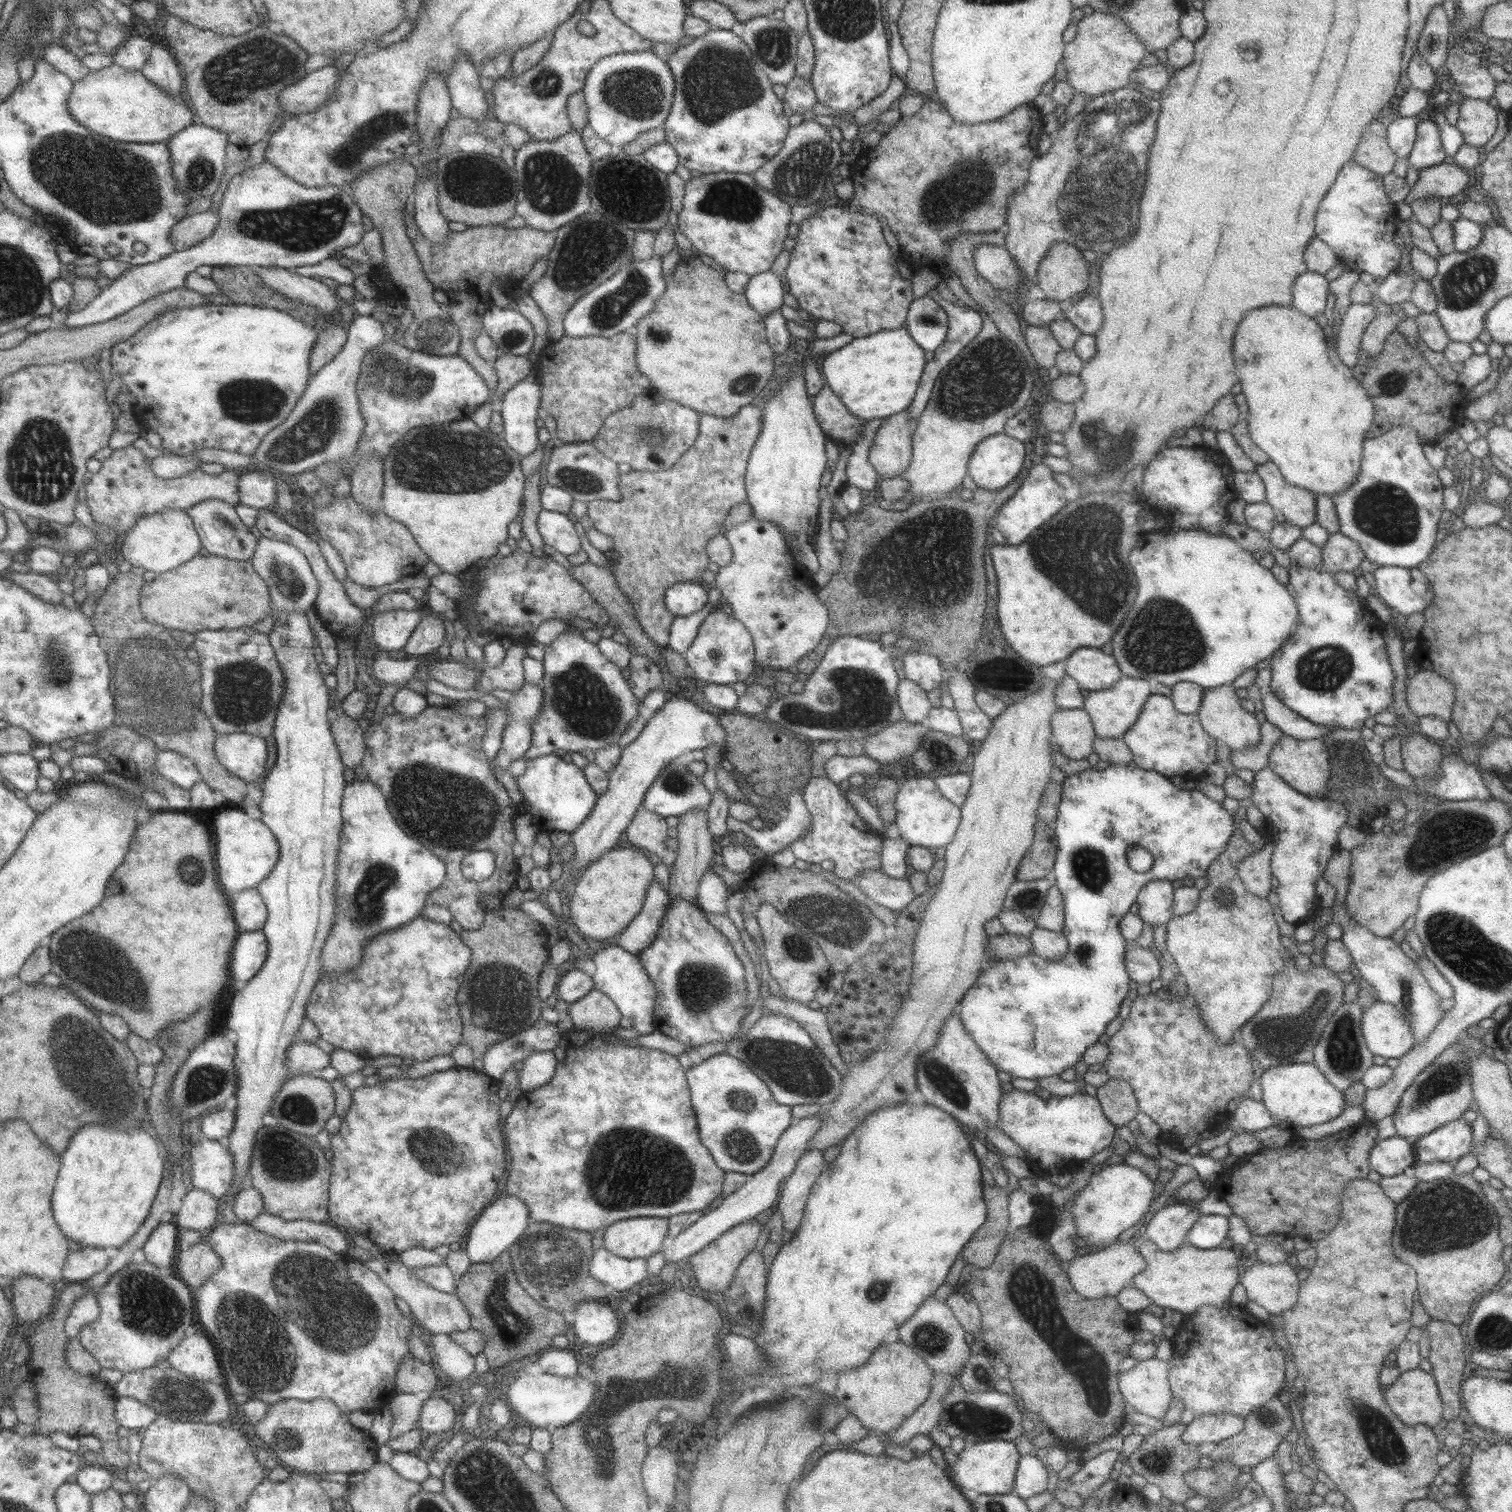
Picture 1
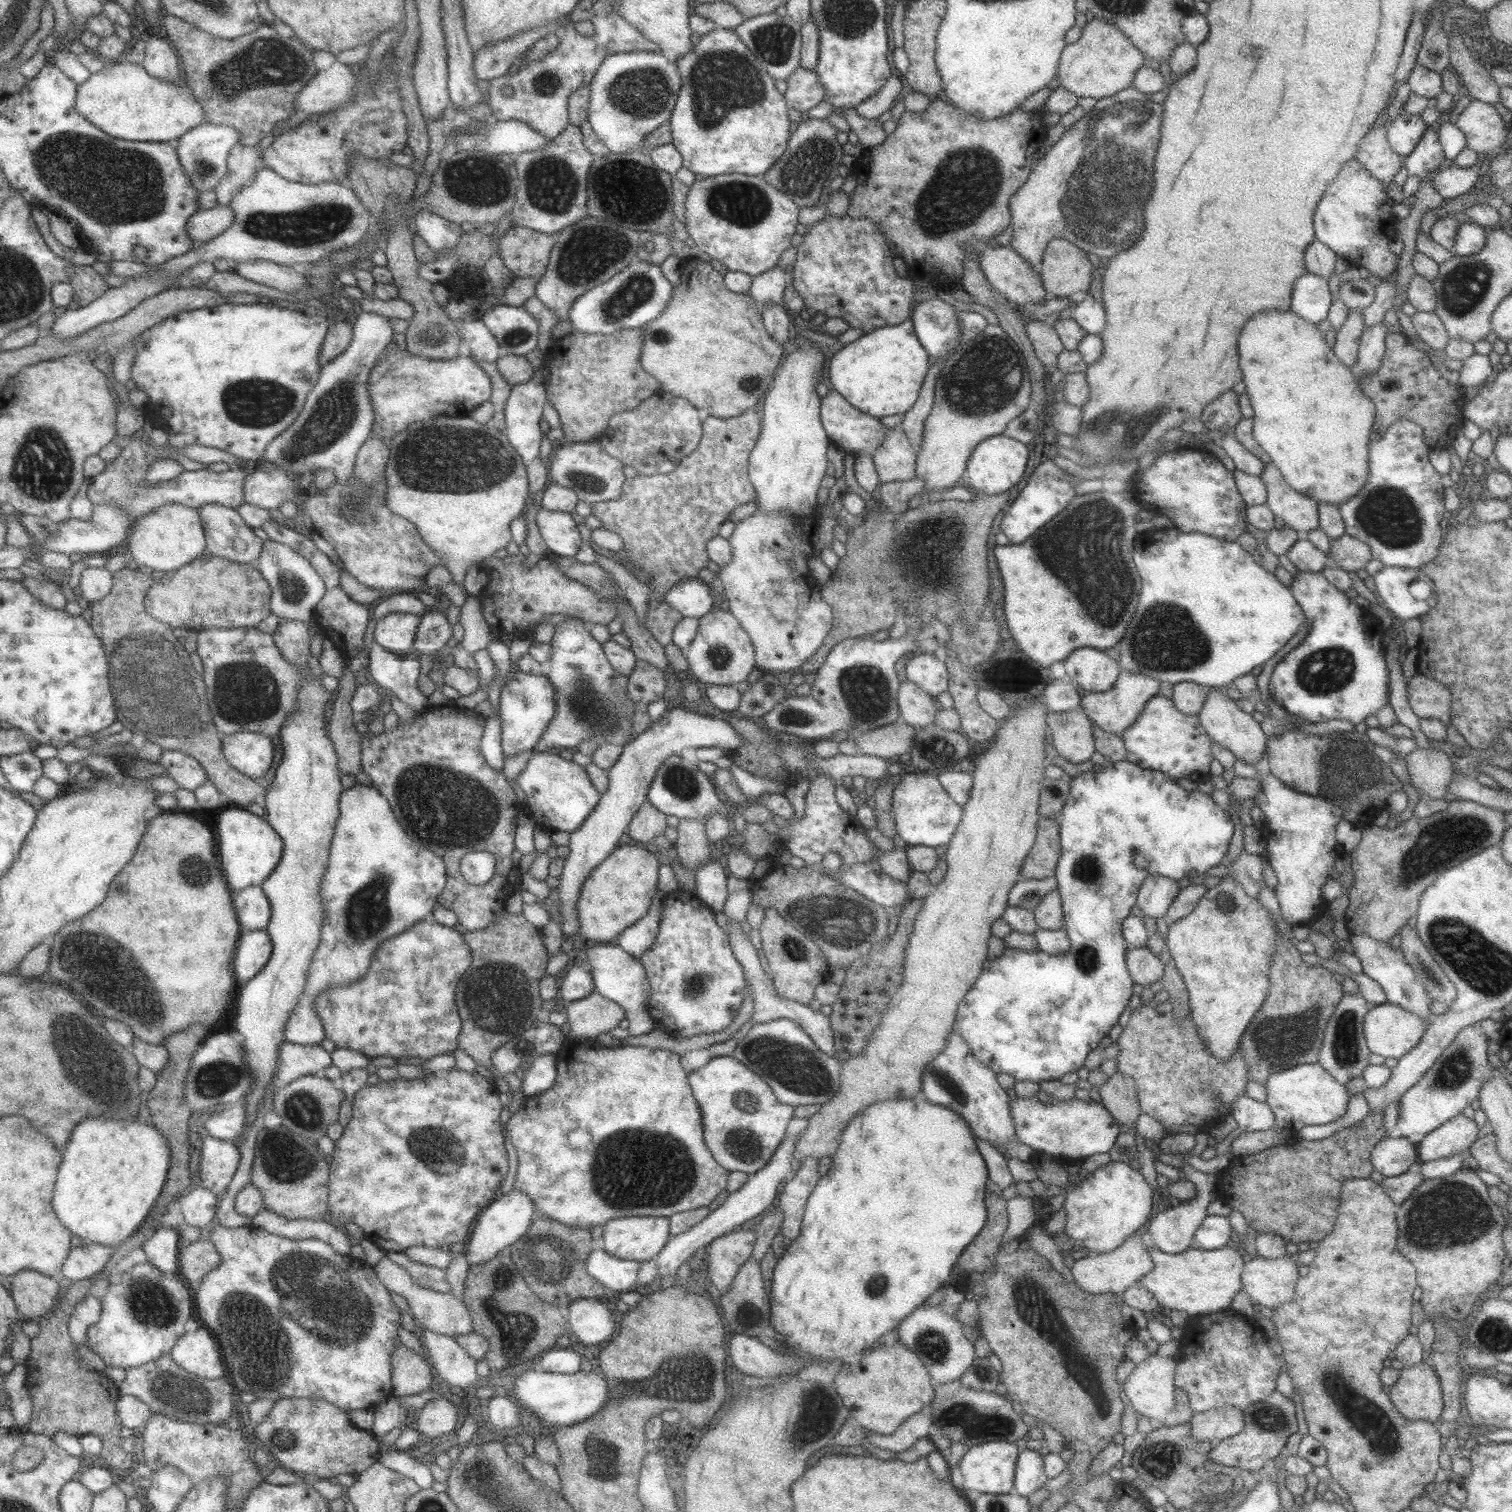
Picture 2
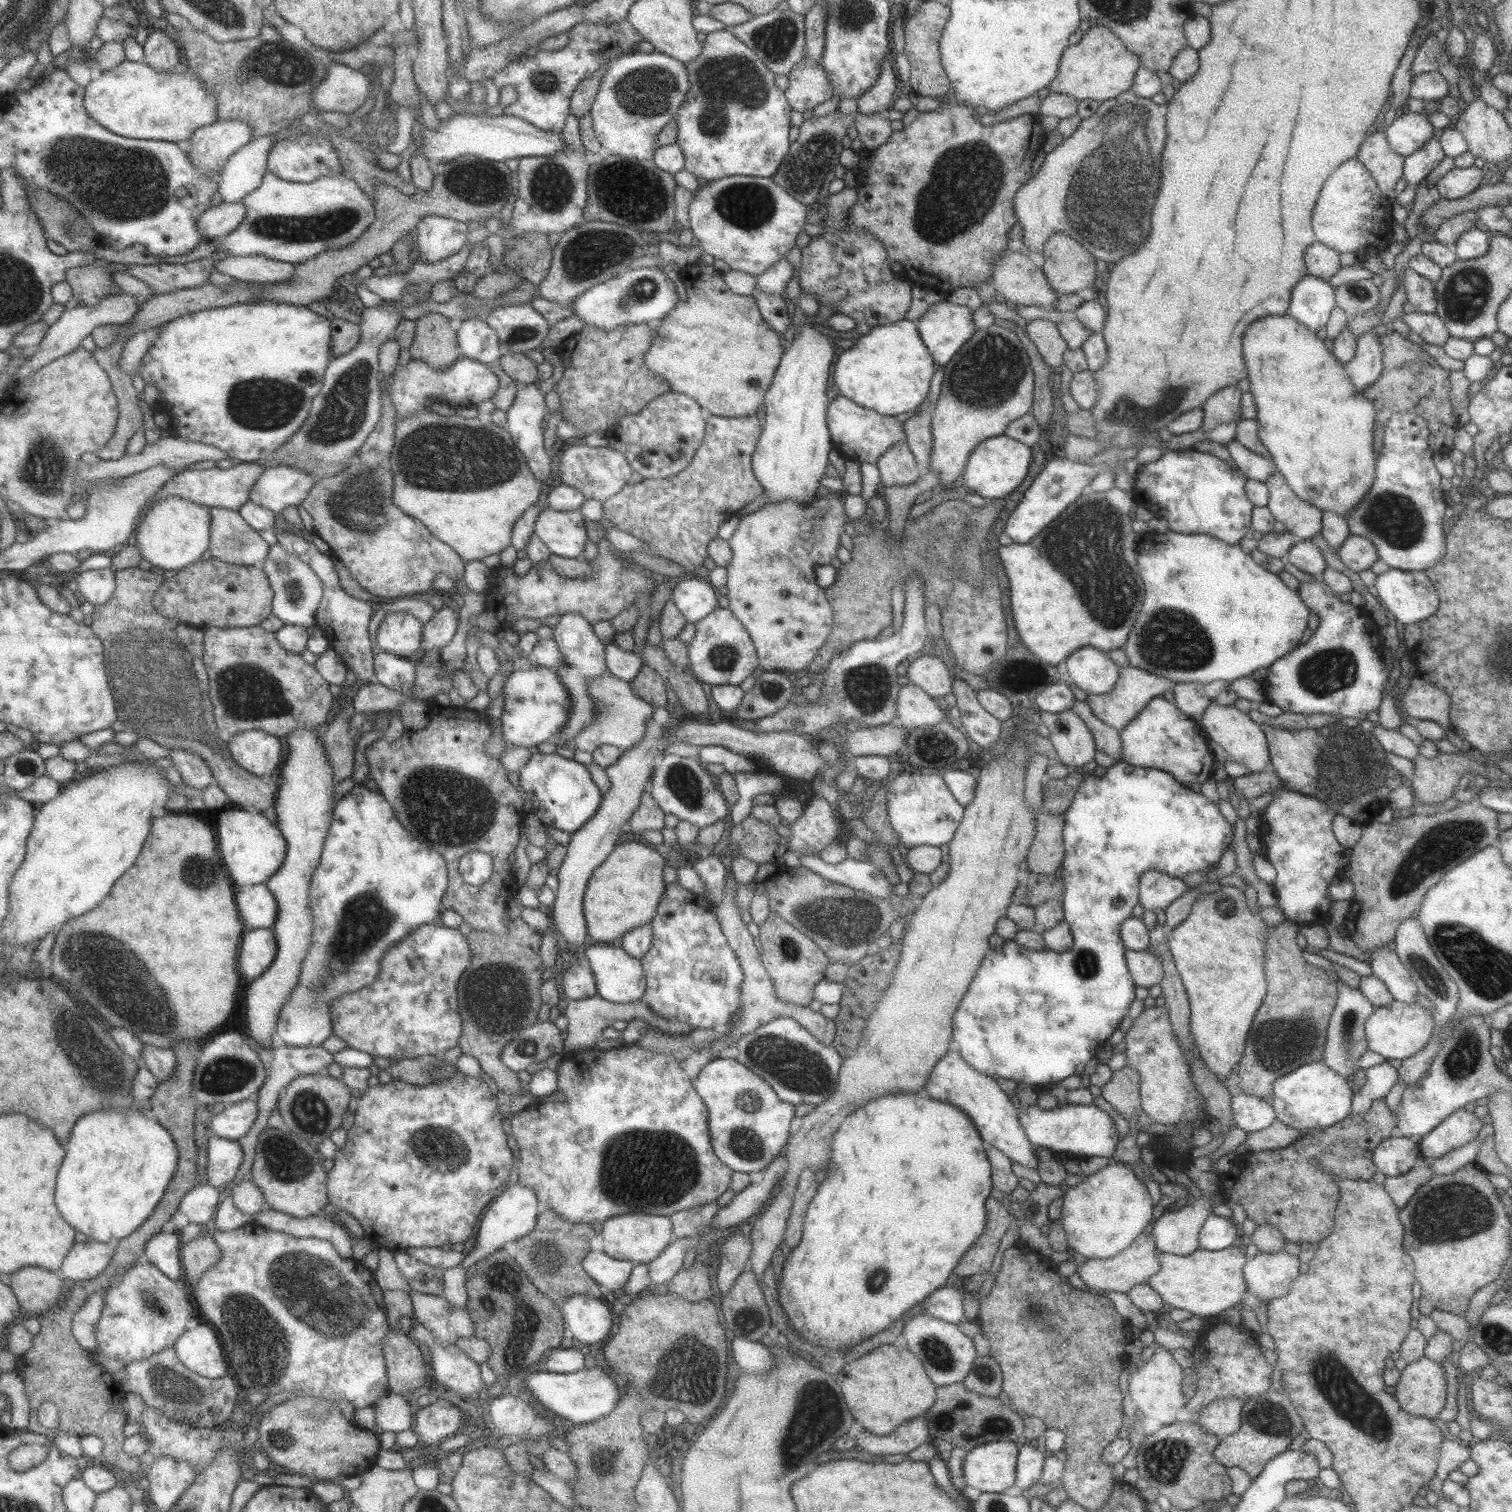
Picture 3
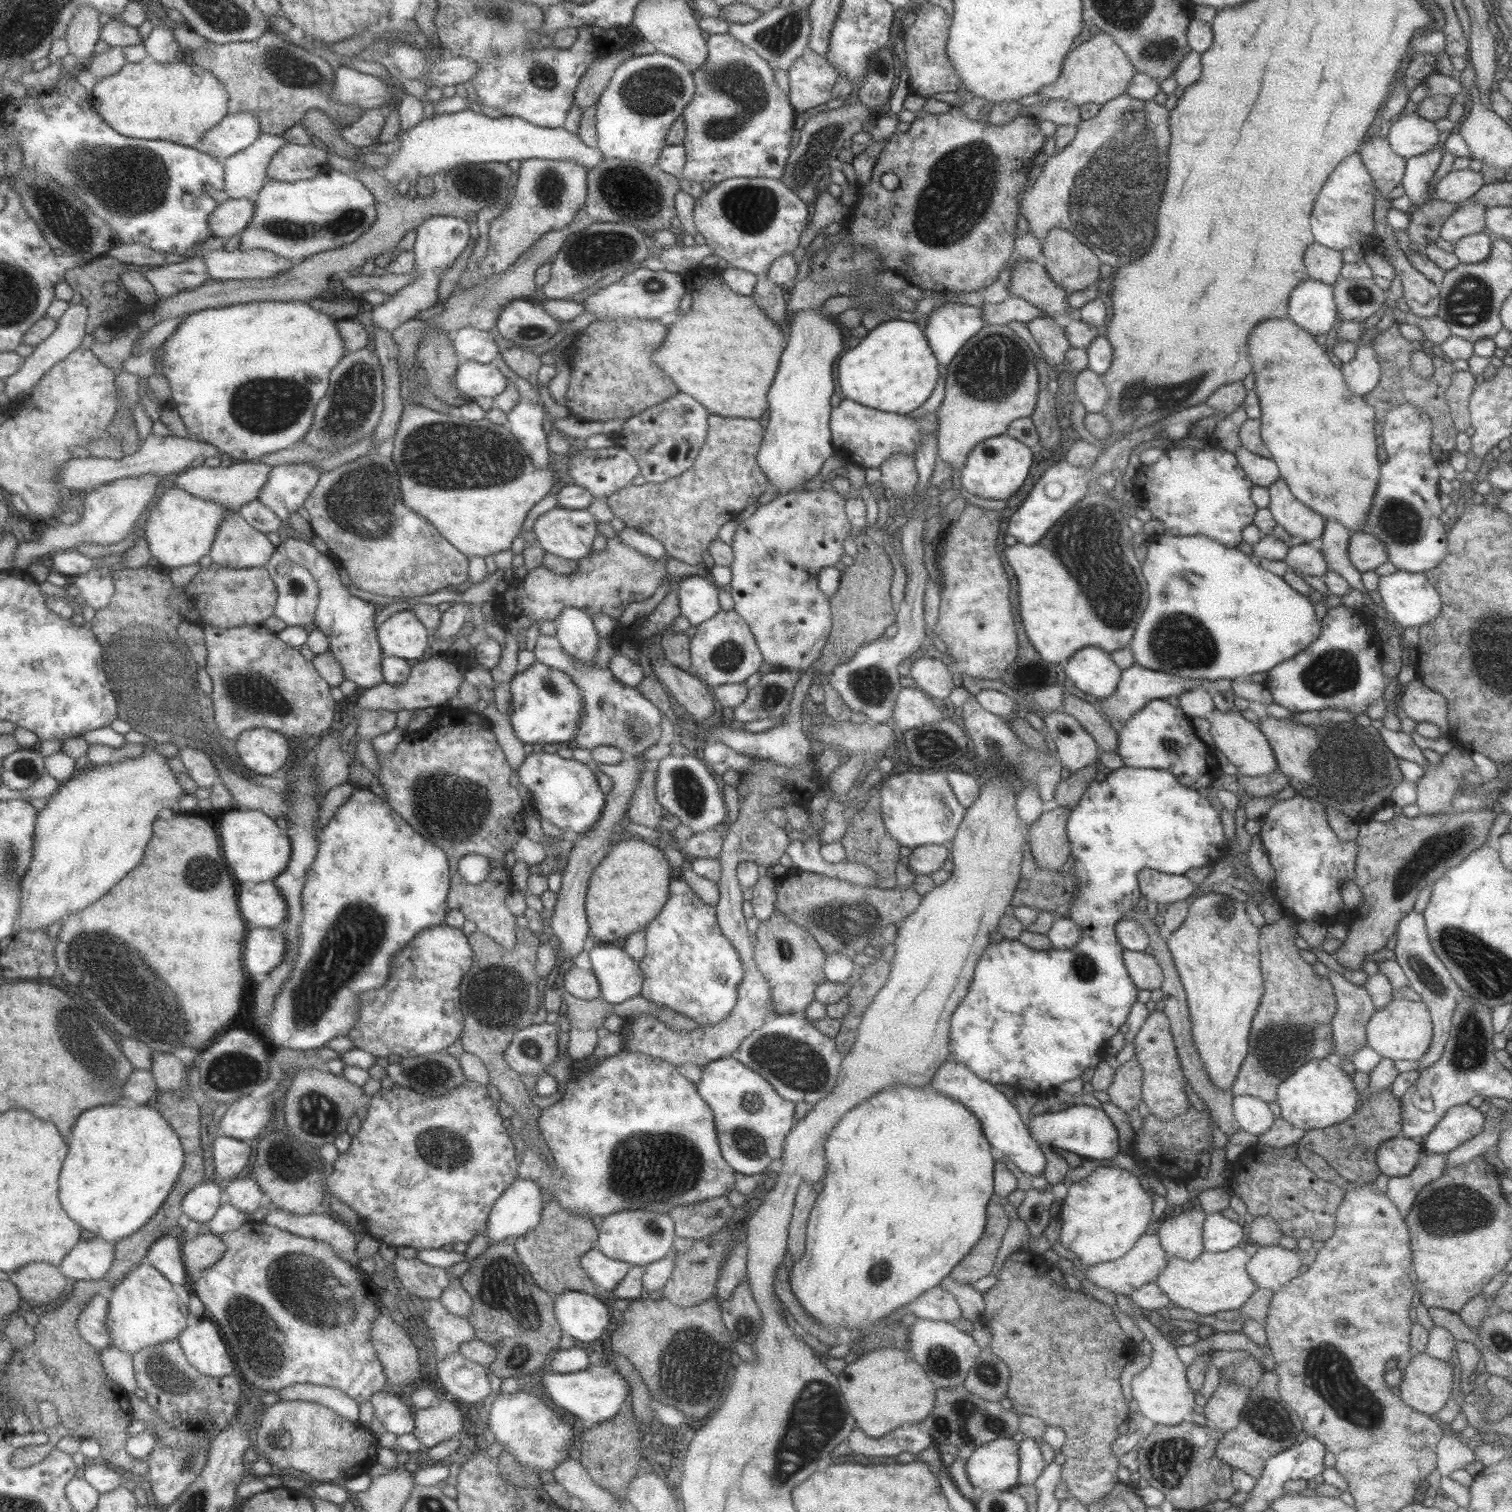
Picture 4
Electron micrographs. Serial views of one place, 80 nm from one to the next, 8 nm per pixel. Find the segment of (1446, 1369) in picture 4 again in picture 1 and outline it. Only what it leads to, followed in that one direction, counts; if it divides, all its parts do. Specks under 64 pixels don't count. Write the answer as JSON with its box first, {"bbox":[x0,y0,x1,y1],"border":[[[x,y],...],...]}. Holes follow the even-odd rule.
{"bbox":[1383,1367,1443,1428],"border":[[[1419,1367],[1402,1372],[1383,1395],[1393,1413],[1408,1426],[1424,1424],[1432,1428],[1443,1418],[1443,1400],[1434,1375]]]}

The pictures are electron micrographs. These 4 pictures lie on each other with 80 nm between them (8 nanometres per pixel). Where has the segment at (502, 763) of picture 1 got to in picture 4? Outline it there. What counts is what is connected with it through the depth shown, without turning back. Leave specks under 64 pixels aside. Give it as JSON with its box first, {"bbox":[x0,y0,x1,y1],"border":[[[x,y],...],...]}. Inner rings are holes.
{"bbox":[509,661,586,746],"border":[[[535,661],[528,668],[520,669],[509,684],[512,693],[509,720],[518,741],[524,744],[546,742],[565,746],[575,731],[578,732],[578,724],[586,712],[586,702],[583,692],[568,674]]]}

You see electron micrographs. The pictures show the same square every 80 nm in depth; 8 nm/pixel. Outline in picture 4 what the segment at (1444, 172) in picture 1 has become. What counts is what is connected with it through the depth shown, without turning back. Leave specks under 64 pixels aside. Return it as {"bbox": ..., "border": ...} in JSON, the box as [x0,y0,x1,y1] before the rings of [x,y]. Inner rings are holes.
{"bbox":[1434,169,1488,205],"border":[[[1452,169],[1444,178],[1436,184],[1436,196],[1434,198],[1459,205],[1468,201],[1472,195],[1488,180],[1488,175],[1482,171],[1471,169]]]}

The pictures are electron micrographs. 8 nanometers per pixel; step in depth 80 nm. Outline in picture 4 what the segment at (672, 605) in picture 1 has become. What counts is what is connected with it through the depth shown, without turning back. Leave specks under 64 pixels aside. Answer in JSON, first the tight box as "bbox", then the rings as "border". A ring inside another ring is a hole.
{"bbox":[678,575,720,628],"border":[[[691,575],[679,579],[678,600],[682,616],[685,616],[695,628],[718,610],[718,592],[720,587],[710,579]]]}

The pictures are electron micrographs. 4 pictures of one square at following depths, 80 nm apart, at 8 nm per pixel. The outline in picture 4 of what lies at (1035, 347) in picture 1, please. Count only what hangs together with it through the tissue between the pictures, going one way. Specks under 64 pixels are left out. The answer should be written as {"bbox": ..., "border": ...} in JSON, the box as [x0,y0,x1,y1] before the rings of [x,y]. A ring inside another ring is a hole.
{"bbox":[1027,317,1072,366],"border":[[[1054,317],[1034,318],[1027,322],[1027,327],[1044,353],[1045,361],[1050,366],[1067,363],[1065,354],[1071,350],[1072,346],[1065,330],[1054,321]]]}

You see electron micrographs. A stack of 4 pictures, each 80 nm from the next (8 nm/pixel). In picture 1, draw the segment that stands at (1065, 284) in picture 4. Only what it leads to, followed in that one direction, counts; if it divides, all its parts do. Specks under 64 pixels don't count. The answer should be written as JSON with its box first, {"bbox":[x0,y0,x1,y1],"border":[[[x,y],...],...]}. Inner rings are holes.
{"bbox":[1036,242,1090,303],"border":[[[1058,242],[1044,255],[1037,274],[1036,284],[1042,289],[1046,300],[1068,303],[1086,293],[1089,285],[1090,263],[1084,259],[1076,246]]]}

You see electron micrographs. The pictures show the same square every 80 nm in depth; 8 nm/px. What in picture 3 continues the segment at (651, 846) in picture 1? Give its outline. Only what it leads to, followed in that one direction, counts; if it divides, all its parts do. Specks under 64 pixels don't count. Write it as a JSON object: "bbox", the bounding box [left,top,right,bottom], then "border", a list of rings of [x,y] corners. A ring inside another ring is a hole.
{"bbox":[629,789,666,839],"border":[[[647,789],[642,795],[636,812],[629,820],[631,833],[639,839],[644,831],[661,831],[665,828],[666,813],[658,806],[651,792]]]}

